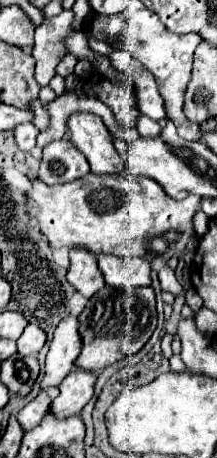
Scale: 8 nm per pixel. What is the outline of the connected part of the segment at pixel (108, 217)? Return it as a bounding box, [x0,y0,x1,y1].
[26,175,200,261]

